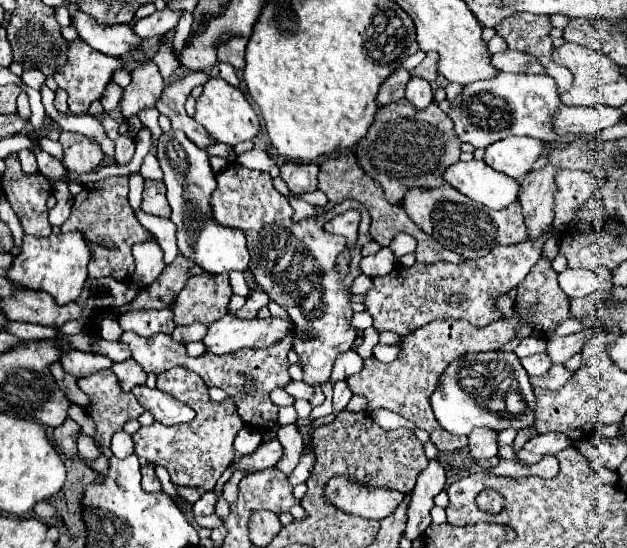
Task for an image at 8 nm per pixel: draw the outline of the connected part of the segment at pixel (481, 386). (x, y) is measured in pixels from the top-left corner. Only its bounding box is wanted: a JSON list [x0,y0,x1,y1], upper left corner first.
[431,351,535,435]

